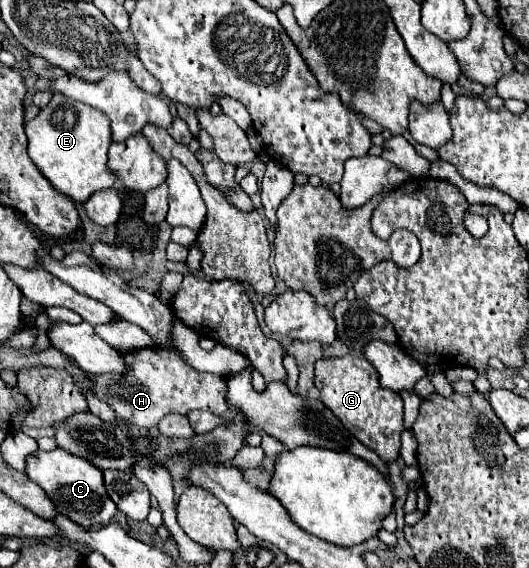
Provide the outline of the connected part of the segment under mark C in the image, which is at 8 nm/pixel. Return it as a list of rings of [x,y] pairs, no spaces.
[[[61,448],[49,452],[37,450],[29,454],[25,464],[25,474],[45,490],[45,494],[61,514],[75,520],[77,524],[83,524],[85,528],[105,526],[117,512],[115,504],[109,500],[105,492],[103,472],[99,472],[93,464],[87,464],[87,460],[79,460],[77,456],[71,456]]]

